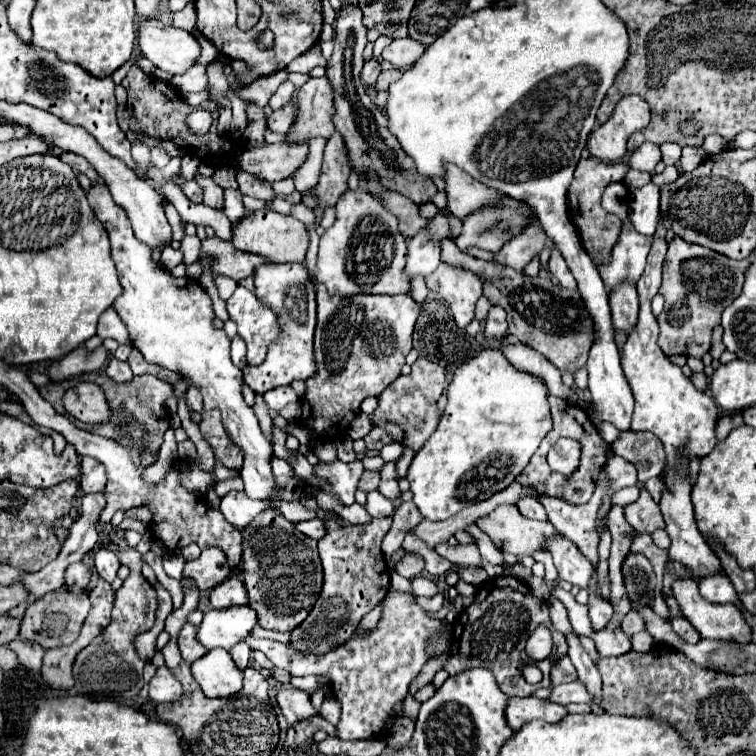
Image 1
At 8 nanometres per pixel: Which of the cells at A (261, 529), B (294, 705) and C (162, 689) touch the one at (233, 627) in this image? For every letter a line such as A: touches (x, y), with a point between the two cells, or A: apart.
A: touches (253, 611)
B: apart
C: apart

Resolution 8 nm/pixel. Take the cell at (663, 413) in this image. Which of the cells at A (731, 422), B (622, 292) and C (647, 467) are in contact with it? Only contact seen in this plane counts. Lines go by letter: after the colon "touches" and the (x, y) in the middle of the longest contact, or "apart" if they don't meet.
A: touches (714, 428)
B: touches (638, 309)
C: touches (657, 437)

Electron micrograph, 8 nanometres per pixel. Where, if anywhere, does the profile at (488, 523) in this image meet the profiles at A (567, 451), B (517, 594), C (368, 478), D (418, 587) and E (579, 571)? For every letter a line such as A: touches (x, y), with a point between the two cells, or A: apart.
A: apart
B: apart
C: apart
D: apart
E: touches (549, 540)

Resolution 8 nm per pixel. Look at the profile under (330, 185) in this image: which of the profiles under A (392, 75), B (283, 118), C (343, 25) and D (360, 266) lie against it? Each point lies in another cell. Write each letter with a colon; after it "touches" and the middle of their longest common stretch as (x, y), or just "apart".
A: apart
B: apart
C: touches (346, 148)
D: touches (341, 196)

